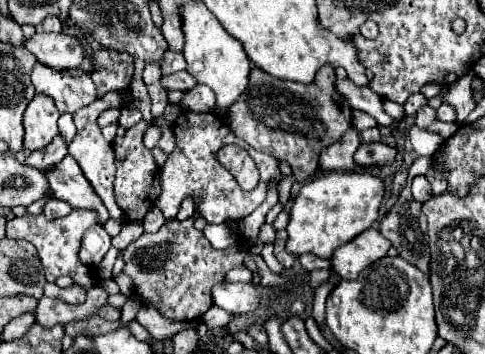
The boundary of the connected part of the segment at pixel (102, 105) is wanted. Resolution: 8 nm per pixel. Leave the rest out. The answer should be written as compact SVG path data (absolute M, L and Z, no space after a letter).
M121 91L115 93L107 93L101 99L97 99L93 105L87 105L85 109L79 109L77 113L73 113L75 125L77 125L77 133L73 137L73 141L69 143L69 155L73 159L77 159L79 167L83 169L87 181L93 185L95 193L101 197L103 205L107 207L111 219L115 221L124 222L125 213L122 209L117 209L115 197L113 197L113 177L115 177L115 157L113 157L113 147L102 135L101 128L98 125L97 119L105 109L113 109L113 107L121 107L123 103L123 95Z

